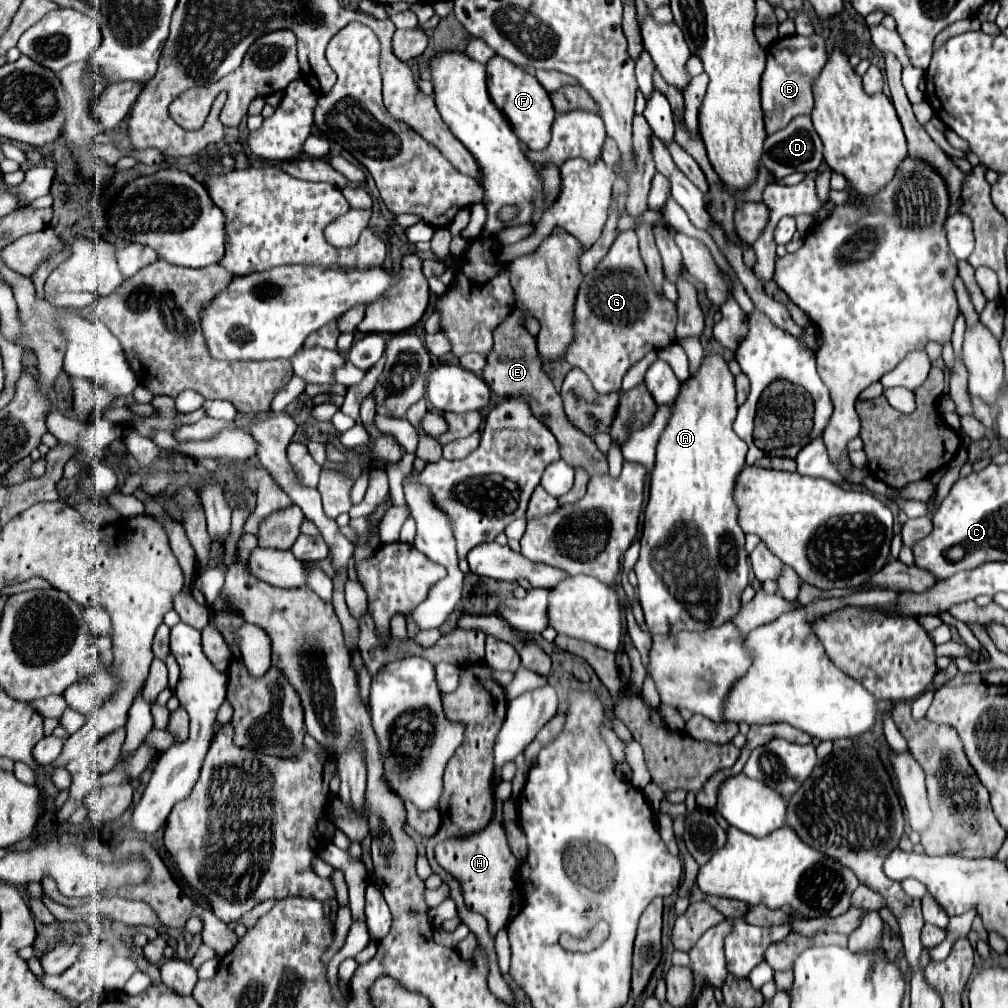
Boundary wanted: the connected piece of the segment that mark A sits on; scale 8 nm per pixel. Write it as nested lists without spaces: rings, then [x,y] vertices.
[[[709,355],[703,359],[699,373],[681,385],[673,417],[657,445],[649,503],[643,517],[641,555],[635,565],[639,579],[637,595],[651,635],[721,627],[741,609],[741,593],[749,585],[749,559],[745,551],[745,533],[739,527],[735,485],[741,469],[745,467],[747,445],[731,427],[735,415],[735,379],[719,355]]]

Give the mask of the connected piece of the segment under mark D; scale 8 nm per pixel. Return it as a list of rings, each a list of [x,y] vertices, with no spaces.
[[[807,115],[795,117],[785,129],[769,135],[765,139],[765,153],[763,153],[761,161],[777,179],[783,179],[785,175],[795,173],[795,171],[803,171],[803,173],[817,171],[819,165],[823,163],[823,143],[813,129],[811,117],[807,117]]]

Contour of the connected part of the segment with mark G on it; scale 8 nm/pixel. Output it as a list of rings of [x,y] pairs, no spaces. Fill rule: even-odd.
[[[635,231],[621,233],[597,269],[583,277],[575,317],[577,337],[565,353],[565,361],[581,369],[601,395],[619,391],[621,379],[633,363],[641,361],[649,351],[665,349],[675,341],[675,305],[655,293],[639,255]]]

